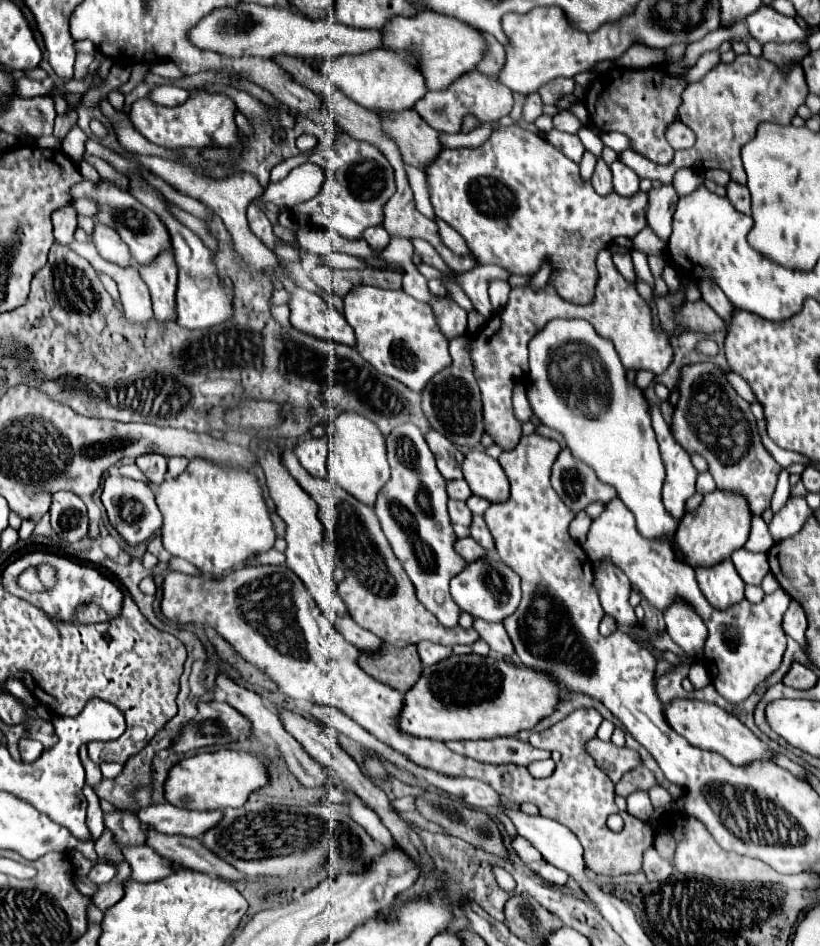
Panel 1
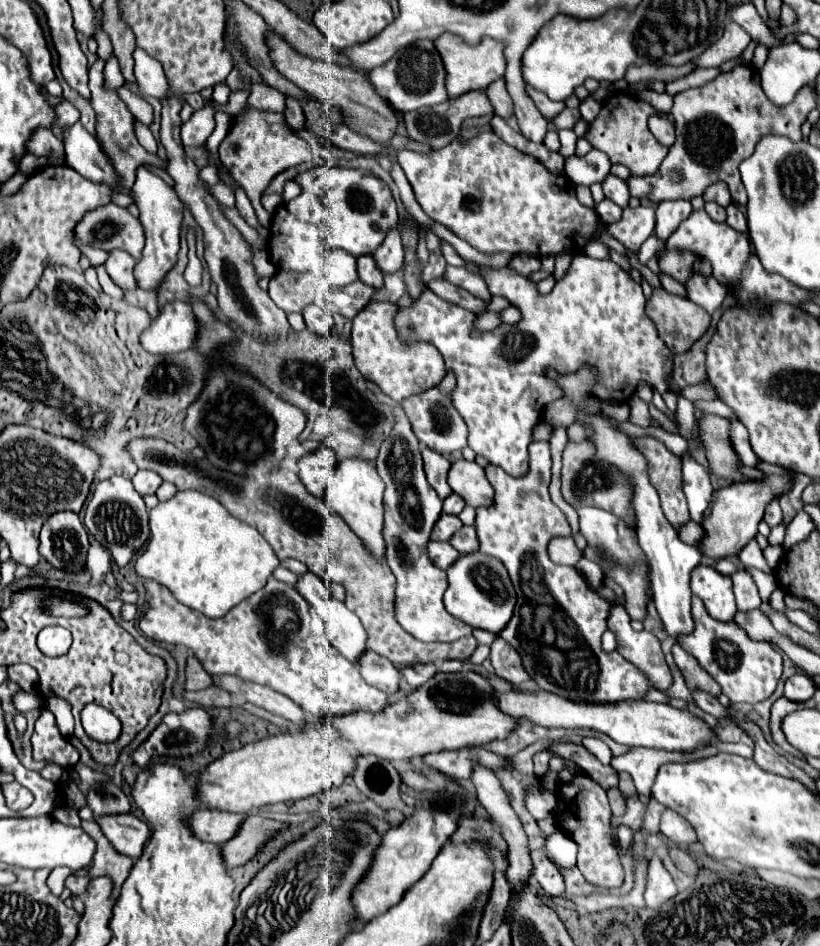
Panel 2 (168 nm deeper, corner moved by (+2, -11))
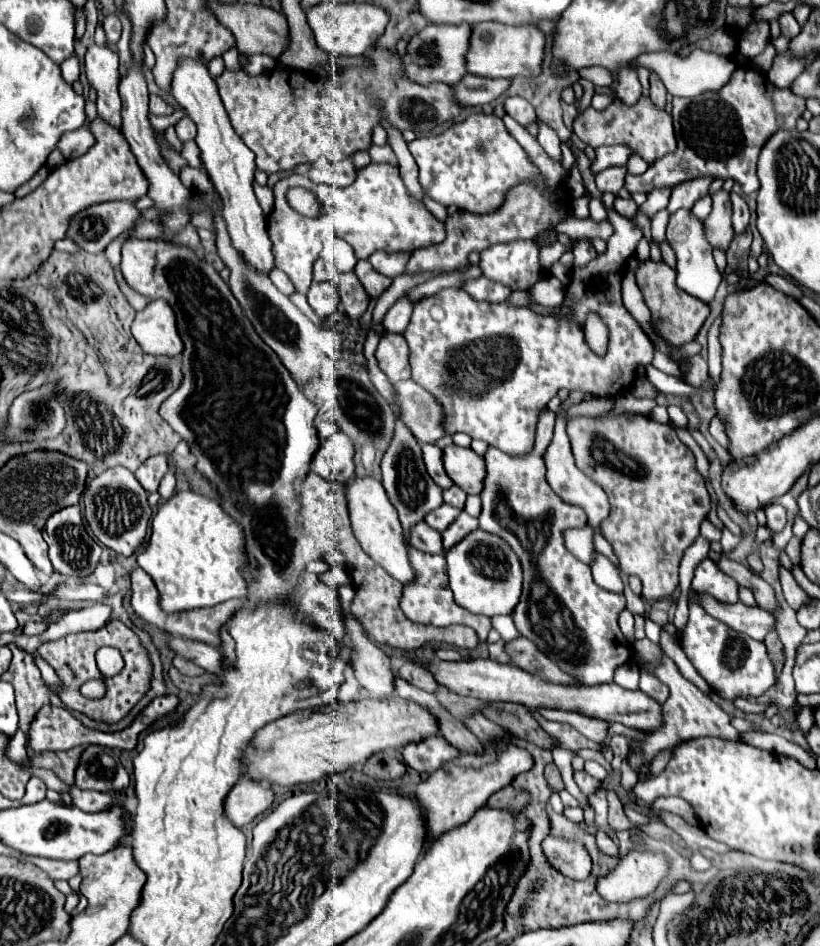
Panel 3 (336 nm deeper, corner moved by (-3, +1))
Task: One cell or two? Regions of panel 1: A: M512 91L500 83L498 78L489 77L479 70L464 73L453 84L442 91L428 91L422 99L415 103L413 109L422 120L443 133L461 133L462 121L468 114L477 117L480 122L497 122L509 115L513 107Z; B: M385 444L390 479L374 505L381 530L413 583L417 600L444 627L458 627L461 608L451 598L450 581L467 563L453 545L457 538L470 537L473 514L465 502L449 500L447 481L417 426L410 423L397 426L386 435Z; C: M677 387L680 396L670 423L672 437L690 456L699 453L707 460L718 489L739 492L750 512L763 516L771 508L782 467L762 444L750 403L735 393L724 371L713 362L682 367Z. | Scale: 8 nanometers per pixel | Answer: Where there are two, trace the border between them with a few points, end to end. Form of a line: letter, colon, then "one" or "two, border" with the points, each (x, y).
A: one
B: two, border (448, 499), (446, 508), (450, 527), (458, 537)
C: one

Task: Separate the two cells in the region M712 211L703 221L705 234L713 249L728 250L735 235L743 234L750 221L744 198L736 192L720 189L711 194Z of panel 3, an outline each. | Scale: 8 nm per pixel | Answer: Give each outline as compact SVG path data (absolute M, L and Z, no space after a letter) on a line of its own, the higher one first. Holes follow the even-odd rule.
M720 189L711 194L712 211L703 221L705 234L713 249L728 250L735 236L732 225L732 203L727 190Z
M731 191L729 194L733 209L732 225L734 233L735 235L740 235L743 234L749 226L750 211L743 197L734 191Z

